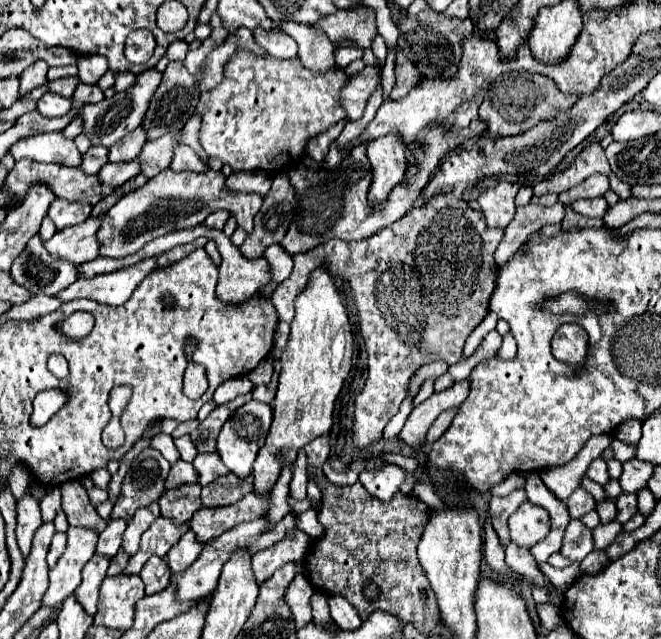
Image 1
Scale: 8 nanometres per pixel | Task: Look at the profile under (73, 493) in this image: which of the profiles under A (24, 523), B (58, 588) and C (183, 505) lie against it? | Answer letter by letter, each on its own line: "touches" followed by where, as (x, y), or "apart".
A: apart
B: touches (85, 526)
C: apart

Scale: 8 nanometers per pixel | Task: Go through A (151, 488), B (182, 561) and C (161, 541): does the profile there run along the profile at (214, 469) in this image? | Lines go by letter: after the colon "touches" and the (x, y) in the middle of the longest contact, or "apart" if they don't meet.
A: apart
B: apart
C: apart

